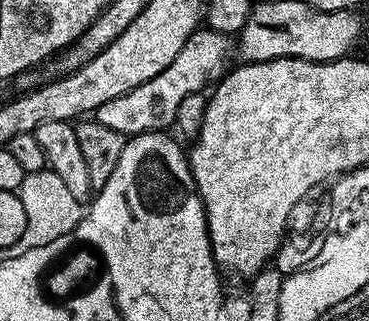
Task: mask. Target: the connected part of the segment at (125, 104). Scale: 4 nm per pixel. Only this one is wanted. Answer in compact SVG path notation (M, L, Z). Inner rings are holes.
M199 27L193 32L191 39L183 43L179 55L175 55L175 59L171 59L170 65L163 67L163 71L159 71L155 79L147 79L147 83L139 83L139 87L131 87L131 91L115 99L107 99L107 103L95 110L95 119L103 123L103 127L111 127L127 139L136 133L160 133L168 130L168 125L172 126L176 122L179 103L183 103L189 93L205 93L210 86L226 76L232 53L234 56L235 41L232 36L208 27Z

